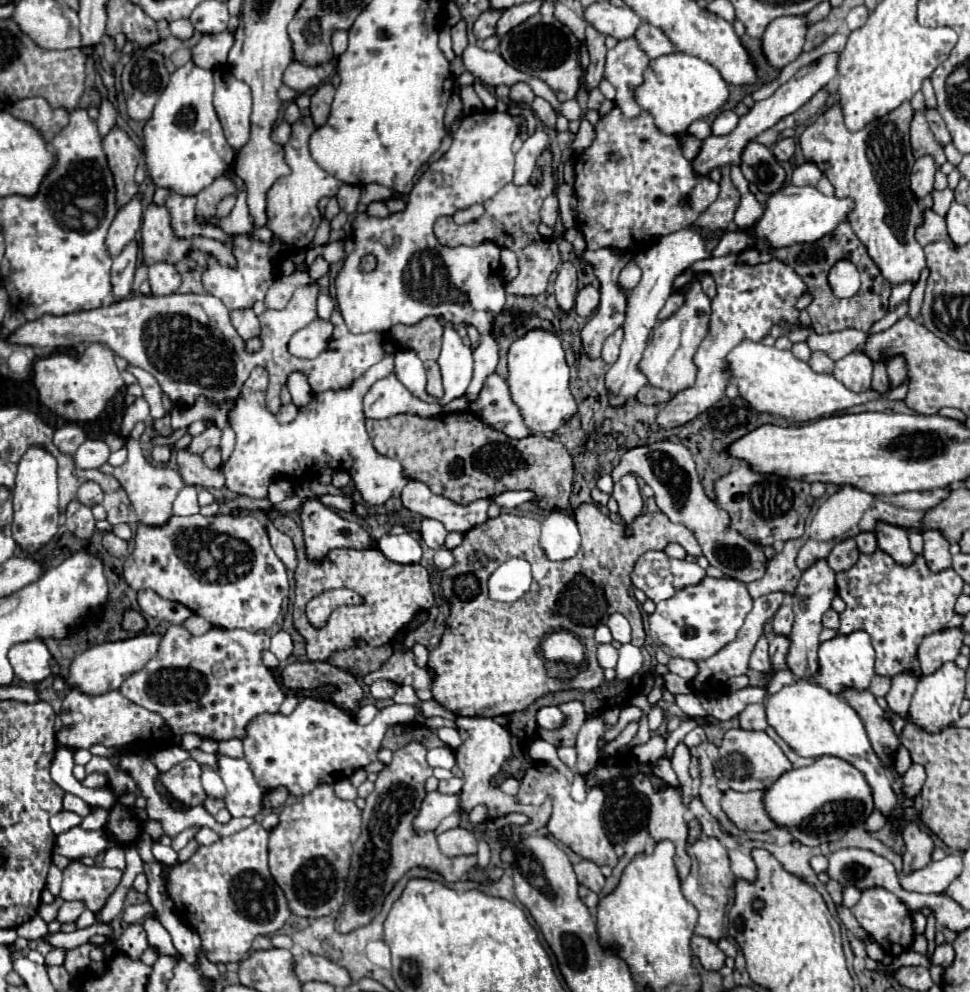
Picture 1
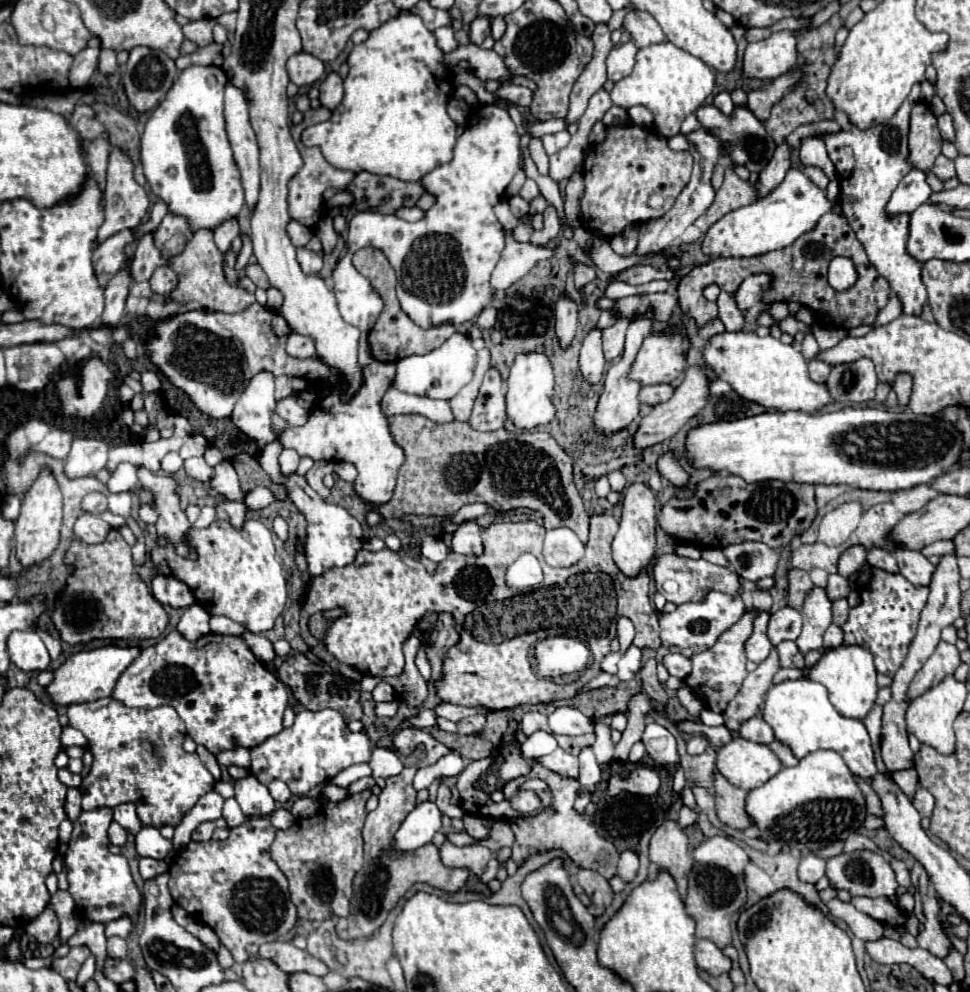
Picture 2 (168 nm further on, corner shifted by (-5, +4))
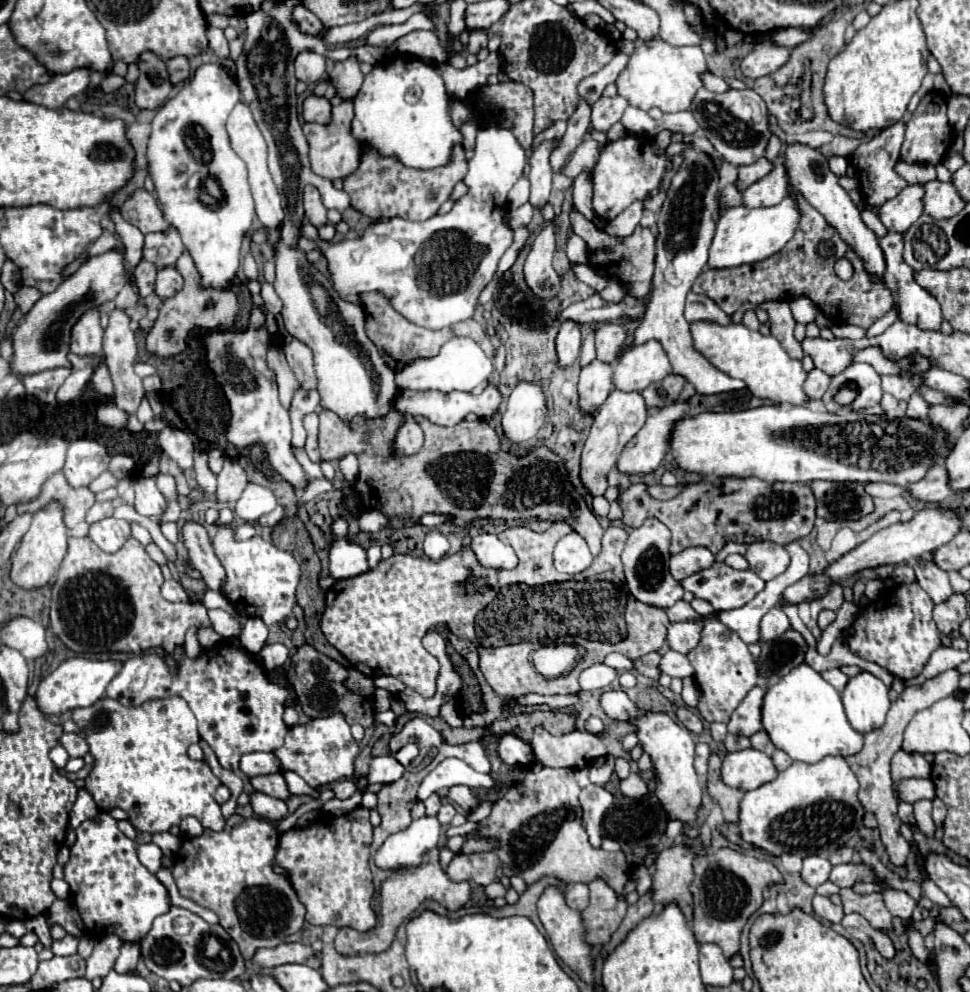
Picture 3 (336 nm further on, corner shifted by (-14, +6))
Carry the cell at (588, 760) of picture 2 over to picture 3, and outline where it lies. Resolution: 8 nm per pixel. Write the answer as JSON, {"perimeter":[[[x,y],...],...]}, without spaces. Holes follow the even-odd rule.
{"perimeter":[[[589,785],[589,787],[581,789],[579,803],[583,809],[583,823],[585,823],[589,841],[591,841],[591,845],[601,847],[601,839],[603,839],[601,837],[601,819],[603,819],[603,813],[611,807],[613,797],[607,789]]]}

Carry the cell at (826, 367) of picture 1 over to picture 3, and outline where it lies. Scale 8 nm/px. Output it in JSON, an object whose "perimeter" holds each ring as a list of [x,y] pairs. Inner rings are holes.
{"perimeter":[[[813,369],[809,375],[807,375],[807,381],[803,383],[803,391],[807,393],[807,397],[811,397],[811,401],[815,399],[821,399],[823,393],[827,391],[829,387],[829,381],[831,377],[819,369]]]}

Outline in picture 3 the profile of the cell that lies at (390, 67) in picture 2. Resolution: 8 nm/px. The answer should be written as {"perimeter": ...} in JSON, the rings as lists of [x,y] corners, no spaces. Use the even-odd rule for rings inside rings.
{"perimeter":[[[399,55],[385,65],[377,65],[369,75],[365,75],[363,87],[353,105],[353,137],[359,143],[375,147],[381,155],[397,155],[407,167],[441,167],[449,163],[453,145],[463,141],[461,131],[453,127],[447,113],[449,97],[441,75],[413,55]]]}

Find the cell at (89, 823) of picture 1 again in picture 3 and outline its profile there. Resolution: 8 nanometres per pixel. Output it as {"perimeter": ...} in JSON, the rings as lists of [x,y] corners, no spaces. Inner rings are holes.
{"perimeter":[[[107,811],[83,821],[75,835],[71,857],[63,867],[63,879],[71,887],[85,935],[105,937],[113,933],[121,941],[141,941],[151,929],[153,919],[171,909],[167,887],[139,861],[137,843],[119,831],[117,821]]]}

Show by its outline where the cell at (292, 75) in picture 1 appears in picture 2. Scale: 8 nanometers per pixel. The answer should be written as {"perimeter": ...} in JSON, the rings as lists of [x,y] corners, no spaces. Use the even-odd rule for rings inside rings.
{"perimeter":[[[298,53],[298,55],[292,55],[288,59],[288,75],[290,75],[290,81],[296,83],[298,87],[302,85],[312,85],[316,81],[320,81],[324,75],[326,75],[326,67],[324,63],[314,57],[314,55],[308,55],[308,53]]]}

